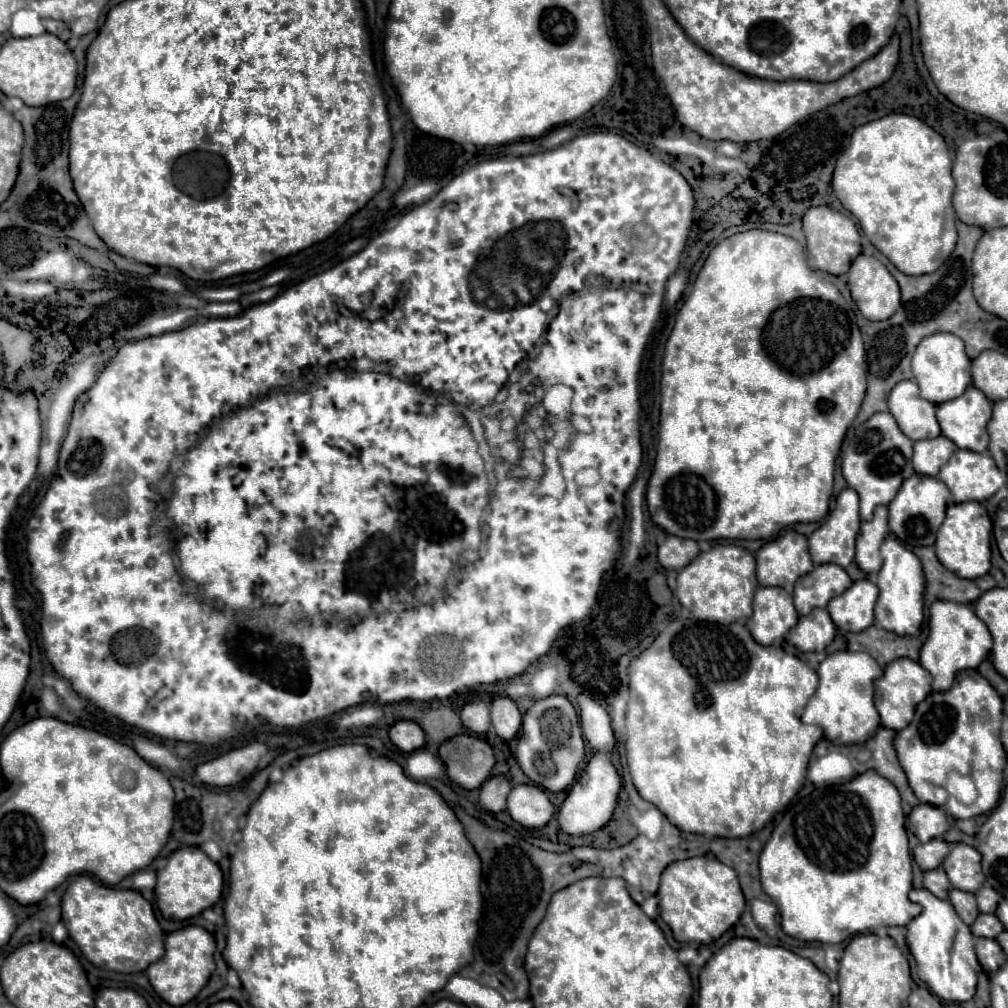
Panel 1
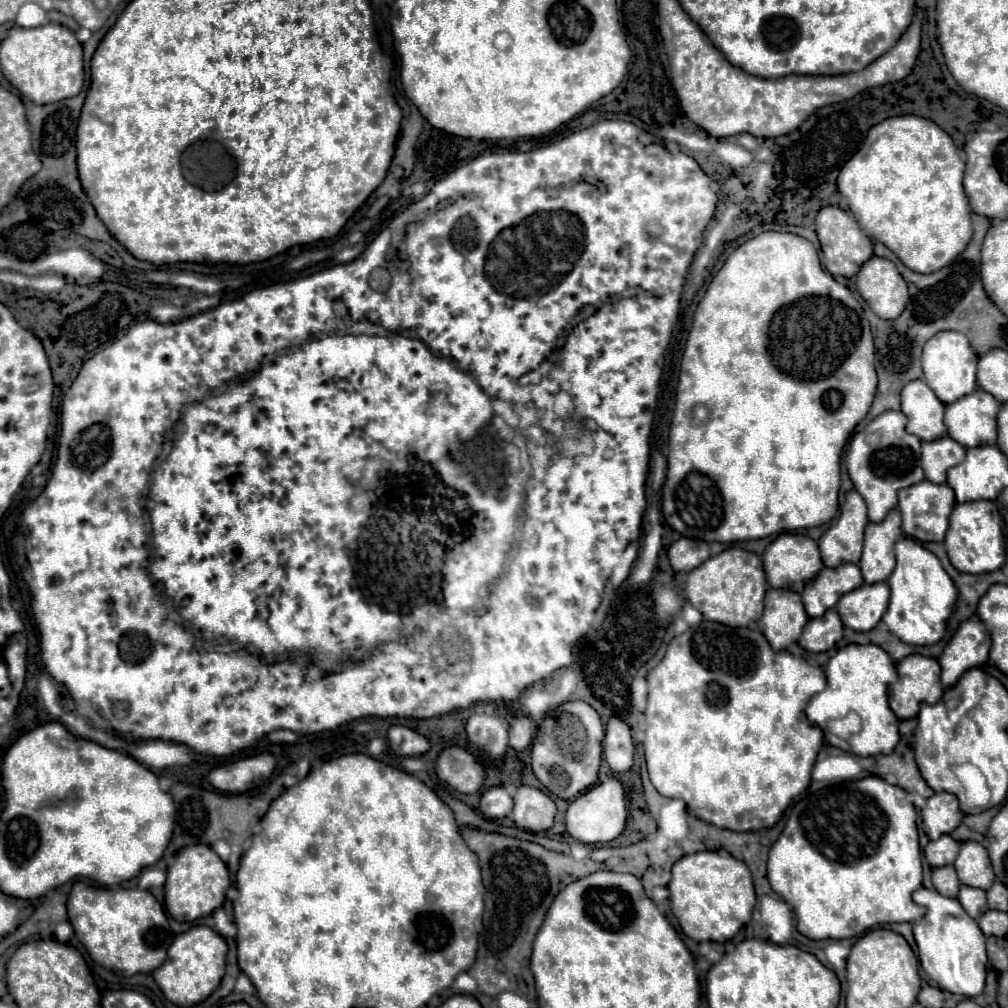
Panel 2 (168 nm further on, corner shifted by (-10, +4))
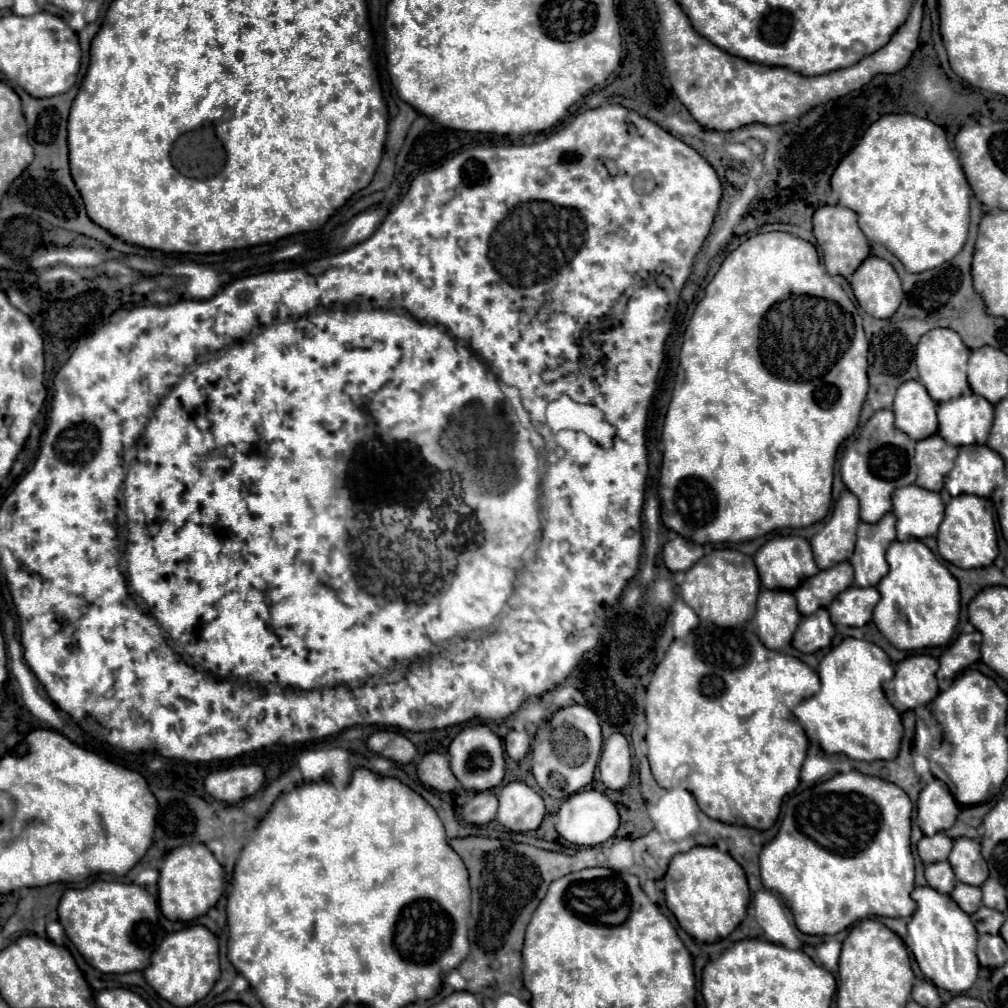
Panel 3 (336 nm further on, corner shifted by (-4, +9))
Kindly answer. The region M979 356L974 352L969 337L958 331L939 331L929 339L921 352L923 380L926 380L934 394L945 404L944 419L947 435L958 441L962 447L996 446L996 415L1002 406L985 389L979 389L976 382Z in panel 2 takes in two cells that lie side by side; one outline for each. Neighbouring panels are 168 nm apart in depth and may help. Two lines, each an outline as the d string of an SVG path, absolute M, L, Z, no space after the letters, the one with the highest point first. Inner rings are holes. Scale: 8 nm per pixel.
M952 330L939 331L923 345L921 352L923 380L926 380L942 403L954 403L978 388L976 382L978 360L979 356L974 352L969 337L964 333Z
M975 389L954 403L945 404L947 435L962 447L996 446L996 415L1002 405L985 389Z

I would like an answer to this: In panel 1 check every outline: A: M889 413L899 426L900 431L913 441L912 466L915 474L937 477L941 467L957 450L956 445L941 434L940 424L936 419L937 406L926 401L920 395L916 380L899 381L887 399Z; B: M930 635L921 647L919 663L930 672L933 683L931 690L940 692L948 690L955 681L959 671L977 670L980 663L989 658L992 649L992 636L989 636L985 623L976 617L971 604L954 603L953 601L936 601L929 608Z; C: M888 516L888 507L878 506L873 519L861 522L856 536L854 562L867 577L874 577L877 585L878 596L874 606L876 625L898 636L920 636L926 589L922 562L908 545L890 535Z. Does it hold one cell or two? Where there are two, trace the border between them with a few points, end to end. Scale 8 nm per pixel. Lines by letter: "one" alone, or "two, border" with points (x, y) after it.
A: two, border (941, 434), (918, 439), (913, 442)
B: one
C: two, border (889, 534), (881, 542), (879, 552), (882, 564), (874, 576)

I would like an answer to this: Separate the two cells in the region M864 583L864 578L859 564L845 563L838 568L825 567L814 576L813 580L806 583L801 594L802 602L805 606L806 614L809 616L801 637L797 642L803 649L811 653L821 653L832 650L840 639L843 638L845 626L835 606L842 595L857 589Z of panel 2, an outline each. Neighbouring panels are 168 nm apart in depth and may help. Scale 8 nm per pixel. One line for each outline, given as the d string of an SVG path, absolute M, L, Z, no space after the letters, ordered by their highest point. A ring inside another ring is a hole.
M845 563L838 568L825 567L806 583L801 594L809 618L822 616L825 610L835 608L842 595L864 583L859 564Z
M827 609L822 616L809 618L797 643L807 652L829 651L843 638L844 628L838 610Z

